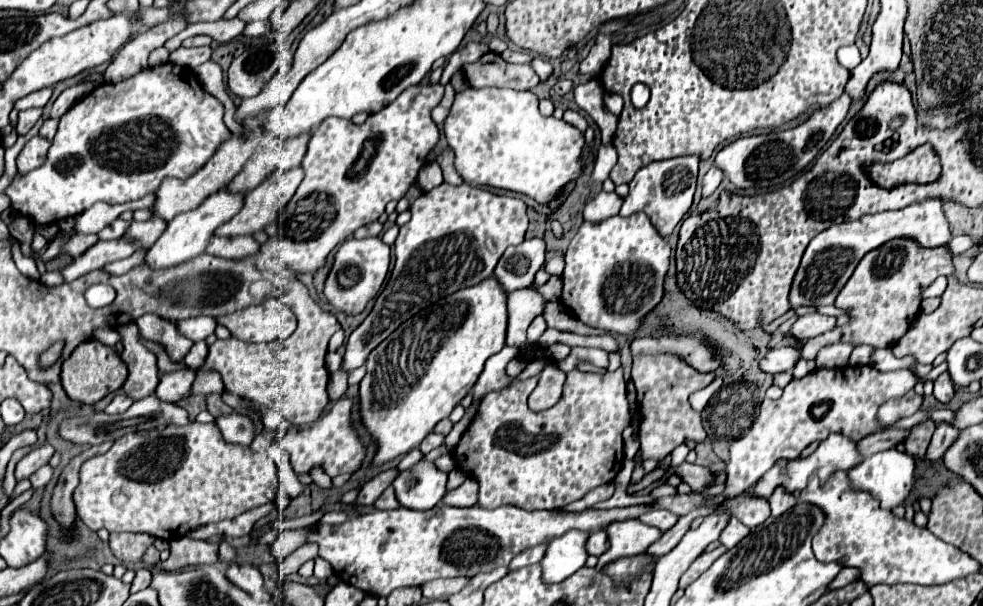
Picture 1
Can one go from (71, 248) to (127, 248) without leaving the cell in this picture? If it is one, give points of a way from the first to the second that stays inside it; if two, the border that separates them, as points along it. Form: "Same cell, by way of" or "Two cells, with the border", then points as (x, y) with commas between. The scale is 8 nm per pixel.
Two cells, with the border (71, 259), (85, 253), (99, 239)

